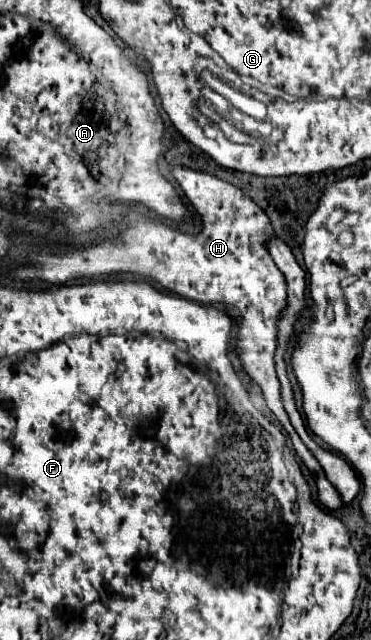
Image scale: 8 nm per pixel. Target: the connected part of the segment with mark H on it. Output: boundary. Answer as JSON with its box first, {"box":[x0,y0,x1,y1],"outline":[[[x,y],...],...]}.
{"box":[18,168,322,470],"outline":[[[174,168],[174,178],[184,190],[190,204],[202,218],[202,232],[190,236],[162,226],[144,218],[140,212],[128,212],[128,228],[114,242],[98,242],[72,254],[52,256],[40,254],[34,256],[30,268],[18,270],[18,278],[35,278],[61,285],[75,279],[91,279],[108,276],[110,272],[136,272],[158,280],[164,288],[180,294],[182,298],[200,302],[200,304],[226,304],[236,306],[242,316],[242,326],[238,330],[238,350],[240,360],[250,374],[250,378],[260,384],[264,392],[266,406],[286,428],[296,454],[304,460],[310,470],[322,470],[314,454],[296,434],[290,418],[282,406],[280,382],[276,376],[276,334],[278,320],[282,310],[288,306],[286,280],[282,272],[274,266],[274,260],[268,252],[268,240],[274,236],[270,220],[264,210],[254,204],[240,188],[190,168]]]}

